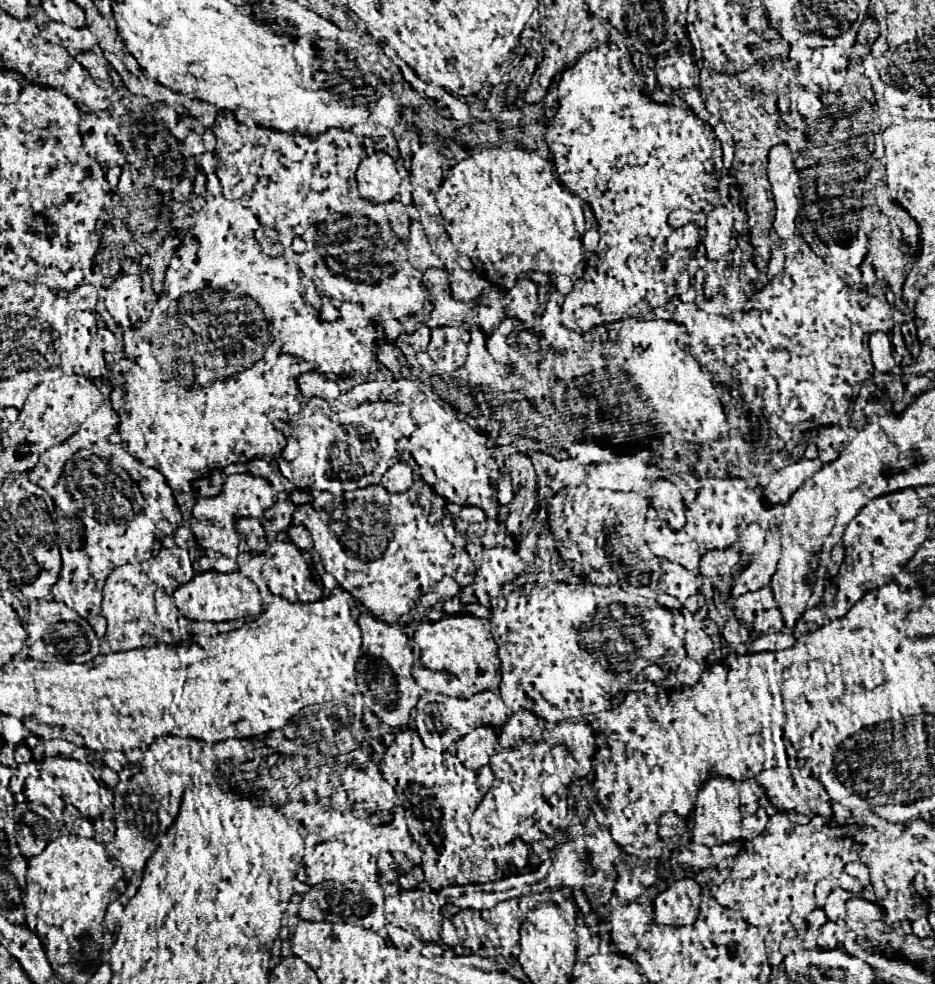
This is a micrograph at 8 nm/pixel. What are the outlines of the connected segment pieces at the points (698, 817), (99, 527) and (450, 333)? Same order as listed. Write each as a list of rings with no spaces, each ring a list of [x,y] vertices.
[[[712,777],[698,791],[690,835],[732,835],[740,833],[736,783],[726,777]]]
[[[102,439],[90,449],[76,451],[72,459],[66,463],[60,481],[48,493],[54,499],[58,521],[62,525],[62,535],[64,535],[62,545],[60,545],[60,555],[62,555],[64,565],[62,565],[60,579],[54,583],[54,587],[48,593],[48,599],[64,603],[66,607],[74,609],[78,615],[90,621],[98,637],[104,637],[106,619],[100,609],[104,577],[112,569],[124,563],[136,563],[136,561],[144,561],[152,557],[156,540],[154,533],[156,523],[166,519],[168,523],[174,525],[180,521],[180,509],[176,505],[174,489],[168,485],[168,481],[158,469],[144,465],[138,457],[130,455],[124,445]]]
[[[438,327],[432,331],[428,355],[444,373],[454,373],[466,357],[468,331],[460,327]]]

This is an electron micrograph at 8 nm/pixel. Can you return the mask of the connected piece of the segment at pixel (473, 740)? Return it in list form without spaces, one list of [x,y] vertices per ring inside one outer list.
[[[480,727],[470,731],[464,739],[458,741],[458,745],[464,747],[464,763],[470,763],[468,767],[480,767],[488,761],[488,755],[494,751],[494,745],[498,741],[494,727]]]

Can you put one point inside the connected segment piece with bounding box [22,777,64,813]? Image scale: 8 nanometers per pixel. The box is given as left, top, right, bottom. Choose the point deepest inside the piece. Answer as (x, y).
(34, 789)

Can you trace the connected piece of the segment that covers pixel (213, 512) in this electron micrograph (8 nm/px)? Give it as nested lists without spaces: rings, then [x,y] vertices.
[[[236,473],[230,475],[224,483],[224,489],[214,495],[214,497],[197,498],[192,510],[190,519],[190,530],[195,537],[198,545],[204,550],[216,551],[224,557],[238,557],[242,551],[242,545],[238,541],[238,535],[234,531],[232,519],[242,515],[242,517],[254,517],[254,507],[264,507],[268,511],[278,497],[278,491],[272,487],[270,481],[256,477],[252,473]]]

